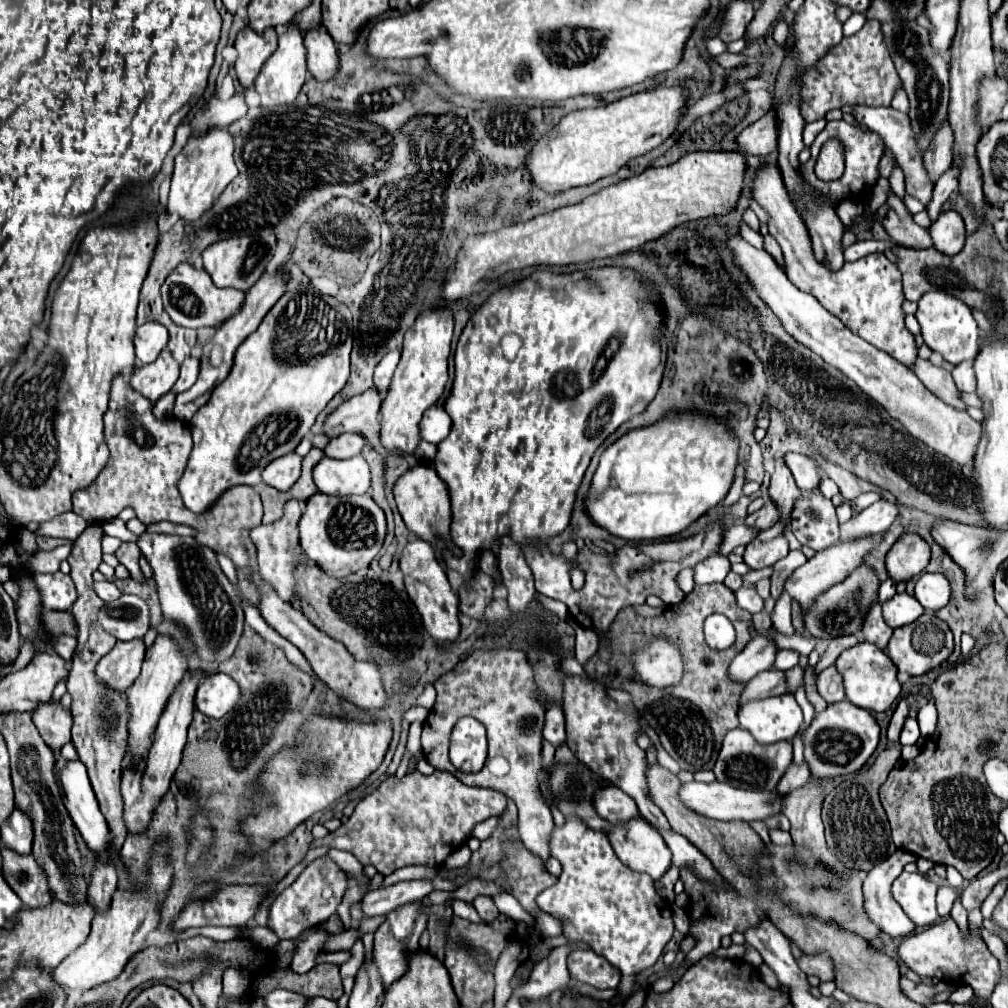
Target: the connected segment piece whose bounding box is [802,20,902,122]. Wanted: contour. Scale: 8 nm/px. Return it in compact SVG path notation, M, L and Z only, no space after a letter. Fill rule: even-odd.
M866 20L860 32L842 38L840 44L826 52L826 56L822 56L822 60L806 72L806 80L802 80L802 116L806 116L806 122L814 122L844 104L890 106L900 86L902 82L884 44L880 22Z

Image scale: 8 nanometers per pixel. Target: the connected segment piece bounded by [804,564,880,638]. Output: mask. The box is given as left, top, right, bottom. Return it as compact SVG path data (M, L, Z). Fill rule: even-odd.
M858 566L842 584L832 586L824 594L820 594L810 608L808 614L804 614L804 624L810 636L814 638L836 638L836 636L846 636L846 634L858 634L864 614L868 608L874 604L878 598L878 578L876 574L866 566Z

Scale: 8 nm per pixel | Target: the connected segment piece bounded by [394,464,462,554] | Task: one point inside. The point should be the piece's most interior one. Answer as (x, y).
(421, 496)

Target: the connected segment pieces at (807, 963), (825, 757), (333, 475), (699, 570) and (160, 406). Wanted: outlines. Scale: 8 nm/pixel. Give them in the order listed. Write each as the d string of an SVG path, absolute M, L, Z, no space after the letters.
M802 954L802 958L798 960L798 966L804 974L808 976L818 976L822 982L834 980L834 964L830 960L830 956L806 956Z
M848 700L828 704L824 712L814 714L812 724L802 734L804 758L810 768L810 774L818 776L820 780L828 780L858 772L874 754L878 738L880 738L880 726L876 724L876 720L870 716L868 710L858 708Z
M362 456L348 460L322 458L314 466L314 482L318 492L328 496L364 494L370 488L370 468Z
M710 556L704 562L696 564L694 568L696 584L710 584L710 582L724 582L726 574L730 572L730 562L728 556Z
M170 390L168 394L164 394L158 402L156 402L156 406L154 406L154 414L156 414L156 418L164 418L164 416L168 416L170 412L172 412L172 408L174 408L174 392Z

